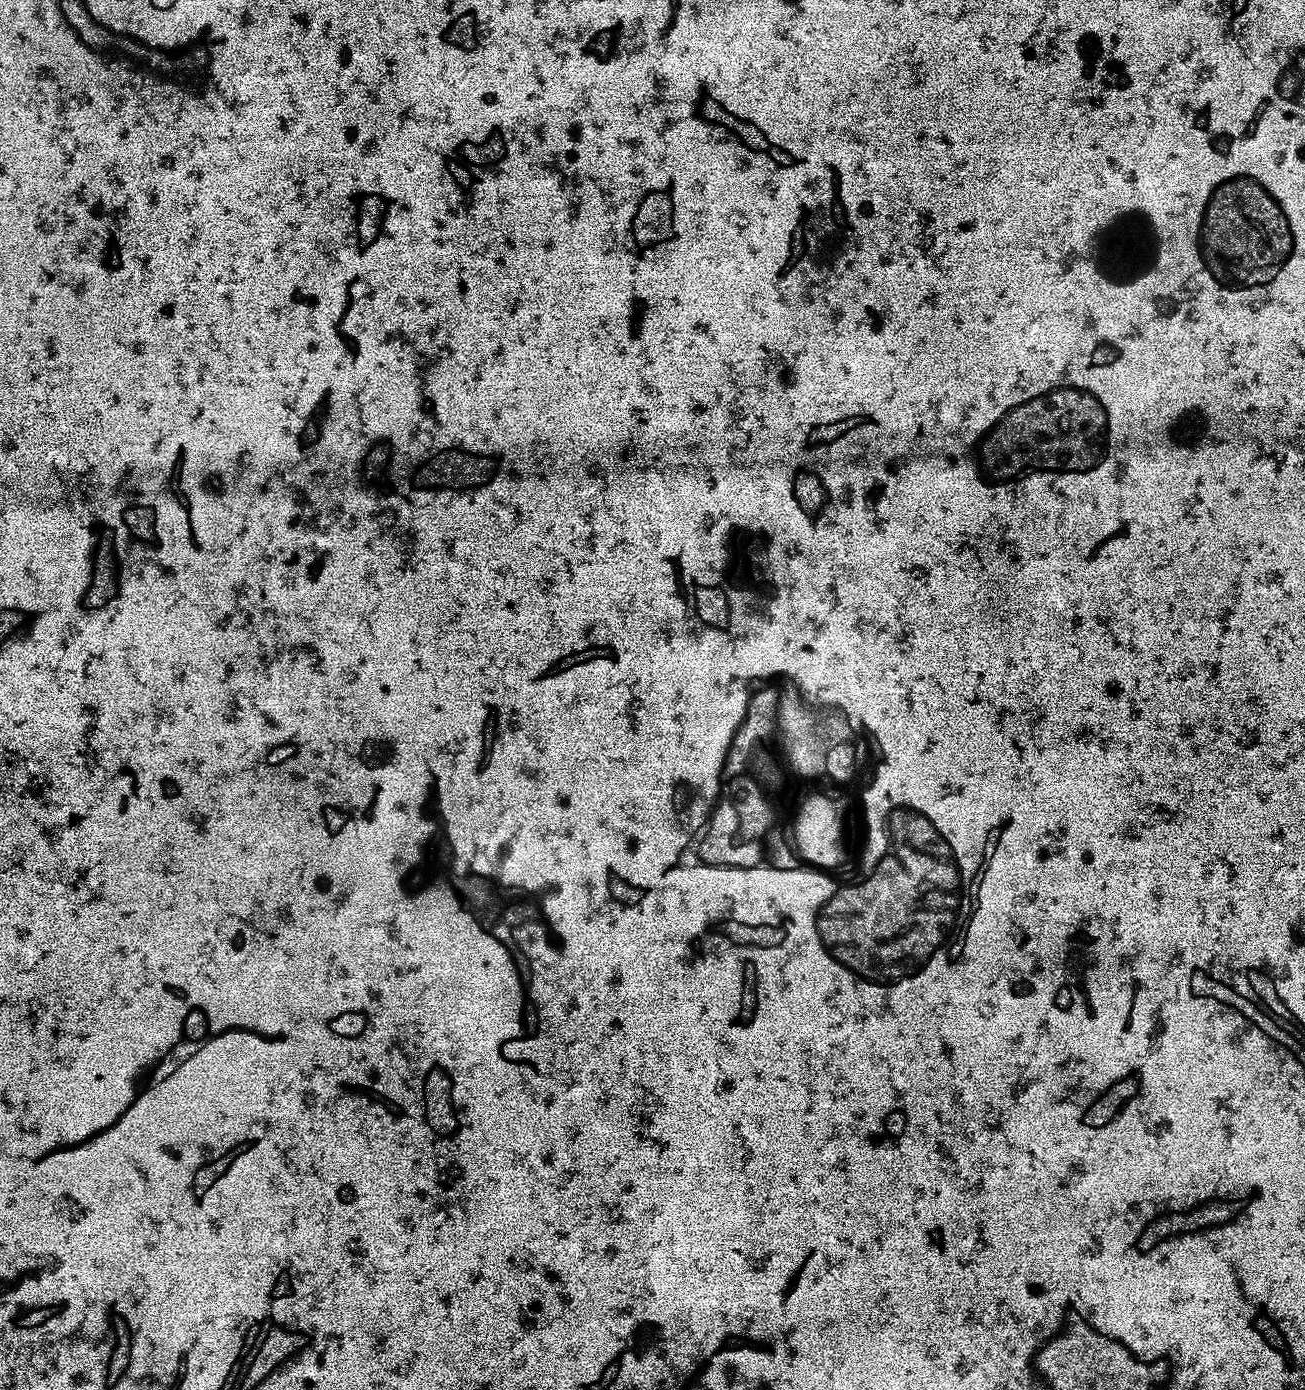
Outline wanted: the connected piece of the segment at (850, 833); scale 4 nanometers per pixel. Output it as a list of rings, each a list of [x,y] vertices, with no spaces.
[[[820,772],[824,780],[808,780],[804,776],[804,784],[800,788],[808,788],[808,792],[796,792],[796,800],[788,800],[800,816],[778,816],[780,828],[792,828],[792,832],[779,832],[778,840],[792,840],[792,852],[800,852],[804,860],[808,860],[808,873],[815,876],[828,876],[832,880],[836,876],[838,856],[856,856],[856,836],[866,836],[860,832],[860,816],[866,816],[866,804],[860,804],[860,788],[848,784],[848,780],[831,780],[828,772]]]

